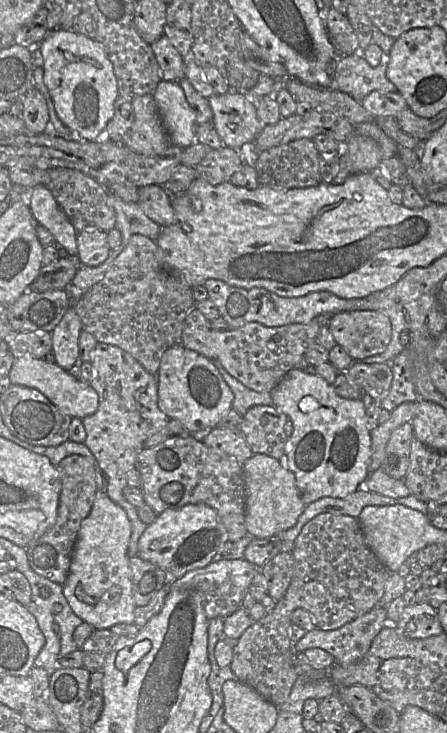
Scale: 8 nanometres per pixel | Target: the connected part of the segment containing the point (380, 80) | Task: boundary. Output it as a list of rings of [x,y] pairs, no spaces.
[[[361,53],[340,56],[331,68],[332,77],[328,88],[345,92],[360,101],[372,91],[397,92],[387,78],[387,54],[380,65],[372,67]]]

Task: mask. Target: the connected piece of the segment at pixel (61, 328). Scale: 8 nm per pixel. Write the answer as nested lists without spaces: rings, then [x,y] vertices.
[[[69,307],[59,324],[51,332],[52,352],[56,363],[65,370],[69,370],[79,359],[81,332],[81,320],[73,307]]]

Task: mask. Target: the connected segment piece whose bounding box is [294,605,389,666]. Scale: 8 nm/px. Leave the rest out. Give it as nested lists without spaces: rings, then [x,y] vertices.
[[[377,605],[371,611],[335,630],[314,629],[294,645],[295,651],[303,653],[307,649],[320,648],[329,652],[335,659],[336,665],[348,666],[360,661],[369,651],[378,633],[389,623],[387,610],[389,605]]]

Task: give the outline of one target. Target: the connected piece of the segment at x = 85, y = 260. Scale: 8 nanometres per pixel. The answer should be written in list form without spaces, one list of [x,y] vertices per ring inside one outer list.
[[[86,228],[77,233],[78,258],[83,266],[95,267],[110,254],[107,232],[98,228]]]

